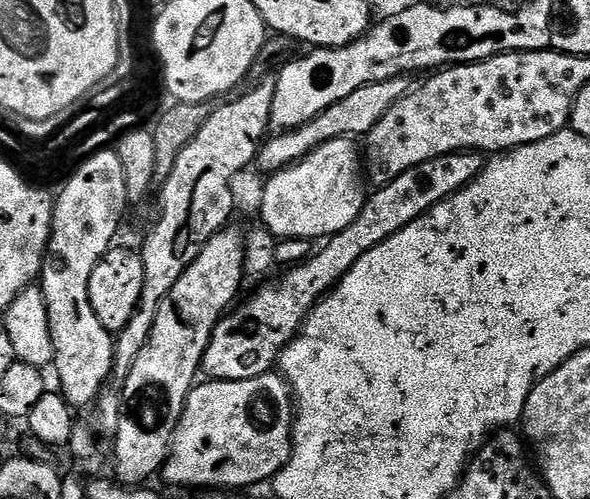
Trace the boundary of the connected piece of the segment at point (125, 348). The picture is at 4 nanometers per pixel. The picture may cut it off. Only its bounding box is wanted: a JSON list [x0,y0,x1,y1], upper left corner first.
[93,78,274,438]

